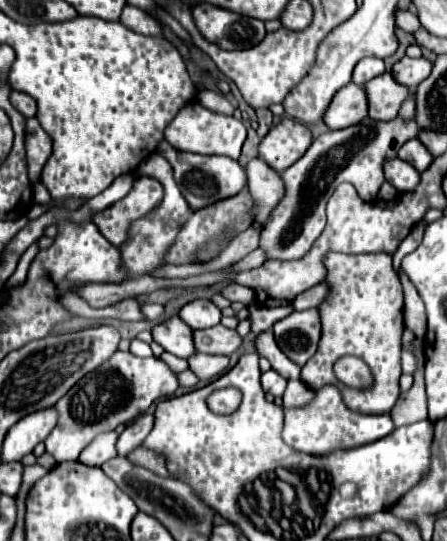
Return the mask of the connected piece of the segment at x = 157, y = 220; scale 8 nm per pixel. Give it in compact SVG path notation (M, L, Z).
M151 153L149 157L145 157L139 165L139 175L151 175L157 181L161 181L163 189L165 189L165 197L161 201L159 207L155 207L151 213L147 213L145 217L137 219L135 223L131 223L129 229L129 237L127 241L121 245L121 257L123 257L123 265L125 269L135 277L135 275L147 275L153 269L165 265L163 261L163 253L165 249L175 241L181 225L187 221L187 217L191 215L191 209L187 205L187 201L183 199L183 195L179 193L179 187L173 181L173 169L167 163L165 157L161 157L159 153Z

